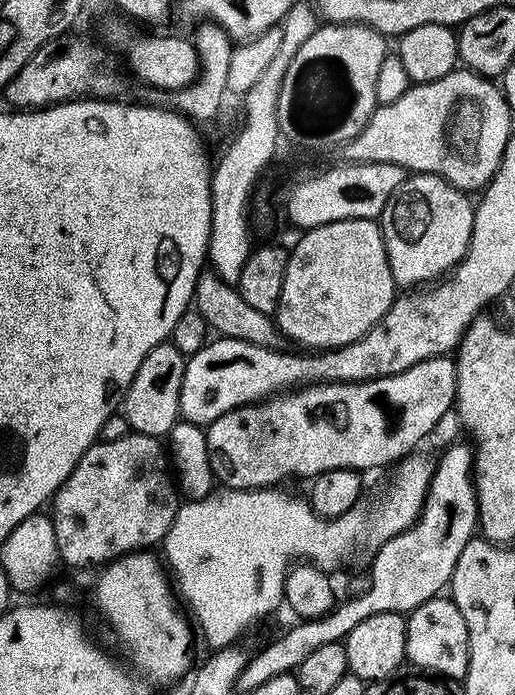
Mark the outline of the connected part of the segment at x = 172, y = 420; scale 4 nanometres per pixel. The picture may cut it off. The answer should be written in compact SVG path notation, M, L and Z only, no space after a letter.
M172 343L154 346L154 350L150 350L150 354L142 358L142 366L138 366L138 374L134 374L126 390L122 401L122 415L135 435L167 437L172 427L181 419L180 395L186 356L185 353L180 353L178 345Z

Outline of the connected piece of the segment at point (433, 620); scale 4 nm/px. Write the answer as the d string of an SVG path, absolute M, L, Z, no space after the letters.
M441 594L433 600L422 602L412 612L407 613L408 633L406 634L406 657L409 665L423 670L429 674L435 674L445 678L462 678L468 669L468 631L466 630L466 618L462 618L462 610L447 595Z

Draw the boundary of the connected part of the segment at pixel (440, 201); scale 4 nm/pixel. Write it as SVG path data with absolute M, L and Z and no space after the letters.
M425 172L409 175L390 202L386 202L378 221L397 285L411 290L431 284L451 272L466 254L473 222L473 201L459 188L441 176Z

